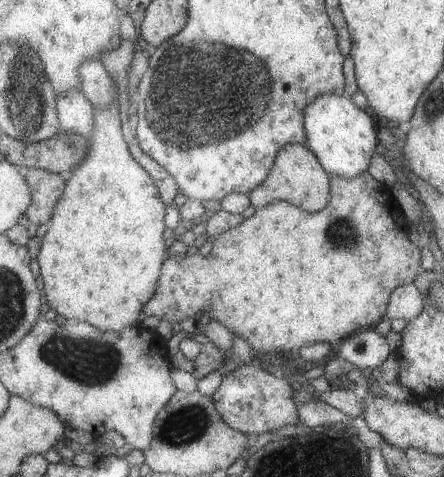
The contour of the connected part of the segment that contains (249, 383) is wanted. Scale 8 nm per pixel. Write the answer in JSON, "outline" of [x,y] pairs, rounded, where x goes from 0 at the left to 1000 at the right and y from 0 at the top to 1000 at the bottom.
{"outline":[[[556,757],[552,767],[520,782],[482,826],[482,841],[502,876],[529,901],[563,916],[608,906],[617,910],[637,893],[676,885],[673,851],[664,847],[664,818],[649,792],[626,790],[604,776]]]}

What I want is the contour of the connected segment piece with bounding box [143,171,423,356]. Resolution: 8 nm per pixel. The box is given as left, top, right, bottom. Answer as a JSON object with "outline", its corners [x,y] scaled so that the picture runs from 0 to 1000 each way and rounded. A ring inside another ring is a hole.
{"outline":[[[822,358],[797,375],[766,369],[748,371],[743,426],[723,444],[698,447],[651,421],[619,421],[581,438],[570,453],[552,459],[536,476],[486,497],[480,520],[464,539],[446,528],[428,539],[414,532],[381,532],[367,549],[363,583],[354,591],[349,621],[331,633],[322,665],[351,662],[376,671],[383,679],[399,679],[408,671],[417,671],[421,662],[444,671],[455,654],[466,654],[475,667],[505,679],[534,706],[554,715],[577,746],[597,746],[599,740],[619,742],[624,736],[673,734],[700,719],[734,717],[759,725],[786,704],[827,688],[842,688],[858,671],[865,671],[887,608],[910,595],[935,591],[944,577],[944,562],[948,562],[953,520],[944,520],[926,507],[923,472],[926,465],[910,447],[908,434],[887,413],[883,396],[858,382],[849,382],[831,361]]]}

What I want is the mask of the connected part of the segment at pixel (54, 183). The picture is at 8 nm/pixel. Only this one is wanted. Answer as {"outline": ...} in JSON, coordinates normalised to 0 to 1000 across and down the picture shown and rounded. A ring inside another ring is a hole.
{"outline":[[[79,350],[65,354],[59,375],[77,405],[77,423],[70,426],[59,453],[81,474],[110,472],[113,461],[122,457],[131,423],[149,398],[151,379],[133,363]]]}

